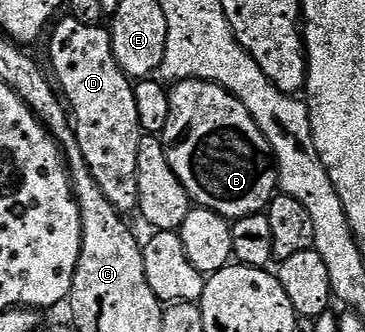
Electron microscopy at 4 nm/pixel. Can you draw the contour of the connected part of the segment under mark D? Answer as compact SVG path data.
M62 18L49 32L50 63L54 66L53 78L65 102L72 108L74 134L78 137L80 153L84 153L92 177L96 177L96 183L104 189L104 197L112 201L119 213L133 212L138 206L136 157L144 134L140 113L136 113L134 83L120 69L110 32L105 26L84 25L84 21Z

